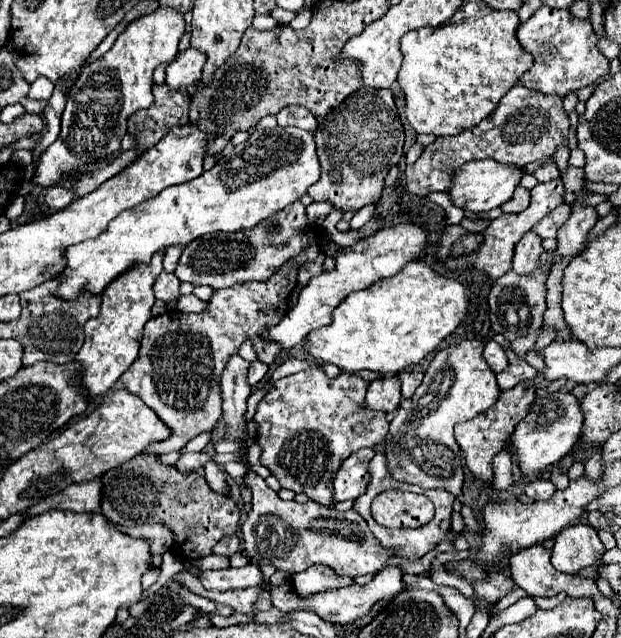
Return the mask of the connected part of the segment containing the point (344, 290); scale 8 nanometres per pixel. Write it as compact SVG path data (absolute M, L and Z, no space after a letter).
M401 223L389 229L381 229L371 237L361 239L359 243L351 245L351 247L339 247L337 257L335 257L335 269L333 271L323 271L321 275L313 277L301 291L297 307L289 309L287 315L273 327L265 327L259 331L259 337L271 343L281 345L281 349L289 351L291 347L295 347L297 343L301 343L305 339L307 333L325 327L331 323L331 313L333 309L351 293L351 291L359 291L359 289L367 289L371 283L385 279L385 277L393 277L395 273L399 273L401 265L413 261L425 245L427 233L425 229L413 225L413 223Z

